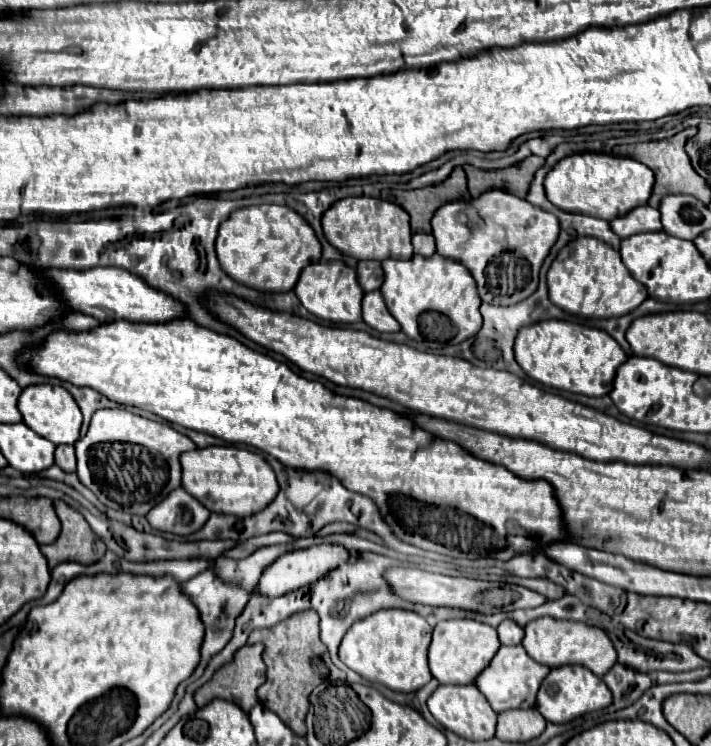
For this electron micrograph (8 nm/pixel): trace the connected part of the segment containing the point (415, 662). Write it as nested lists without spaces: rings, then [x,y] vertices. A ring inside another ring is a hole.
[[[389,608],[359,620],[349,628],[339,646],[339,658],[357,674],[399,692],[417,692],[433,676],[427,666],[427,648],[433,628],[413,610]]]

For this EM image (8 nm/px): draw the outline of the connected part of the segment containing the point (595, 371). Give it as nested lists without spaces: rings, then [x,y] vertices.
[[[543,320],[521,328],[513,350],[517,364],[531,380],[585,396],[605,396],[613,386],[615,370],[625,362],[625,352],[605,330],[565,320]]]

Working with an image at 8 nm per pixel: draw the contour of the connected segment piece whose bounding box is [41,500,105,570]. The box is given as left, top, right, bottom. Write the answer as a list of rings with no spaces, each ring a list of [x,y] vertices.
[[[61,500],[55,502],[55,512],[61,520],[61,534],[53,544],[41,546],[49,568],[53,570],[63,562],[95,564],[97,560],[101,560],[101,556],[105,554],[105,544],[91,532],[85,518]]]

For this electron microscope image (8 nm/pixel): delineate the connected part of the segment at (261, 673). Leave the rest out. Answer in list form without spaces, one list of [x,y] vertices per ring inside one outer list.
[[[257,642],[257,644],[245,644],[243,648],[239,648],[233,656],[233,660],[225,666],[221,666],[213,678],[203,684],[197,692],[195,692],[195,702],[197,706],[205,706],[207,702],[215,700],[215,698],[223,698],[223,700],[231,700],[231,702],[237,702],[243,712],[249,712],[255,704],[257,704],[257,688],[265,682],[265,664],[263,664],[263,644]]]

